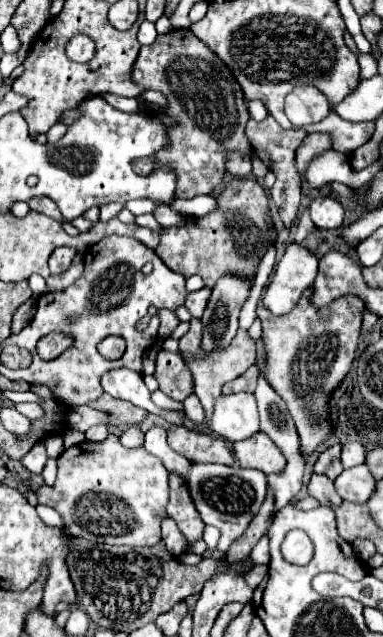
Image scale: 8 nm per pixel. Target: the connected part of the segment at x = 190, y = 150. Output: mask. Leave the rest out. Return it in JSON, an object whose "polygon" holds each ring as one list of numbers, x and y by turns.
{"polygon":[[171,30,169,34,157,36,157,40,151,46,143,46,139,52,139,58,135,62,135,82,141,86,147,86,147,90,161,90,169,98,167,114,179,122,179,126,169,128,171,146,163,150,163,154,155,158,143,158,139,160,139,174,147,176,159,162,167,166,175,166,175,172,179,172,179,190,177,198,195,198,199,194,211,194,211,190,221,182,225,174,225,156,231,150,241,150,249,154,249,142,245,136,245,124,249,120,249,112,245,106,245,96,235,80,233,72,221,62,221,58,211,52,191,30]]}

